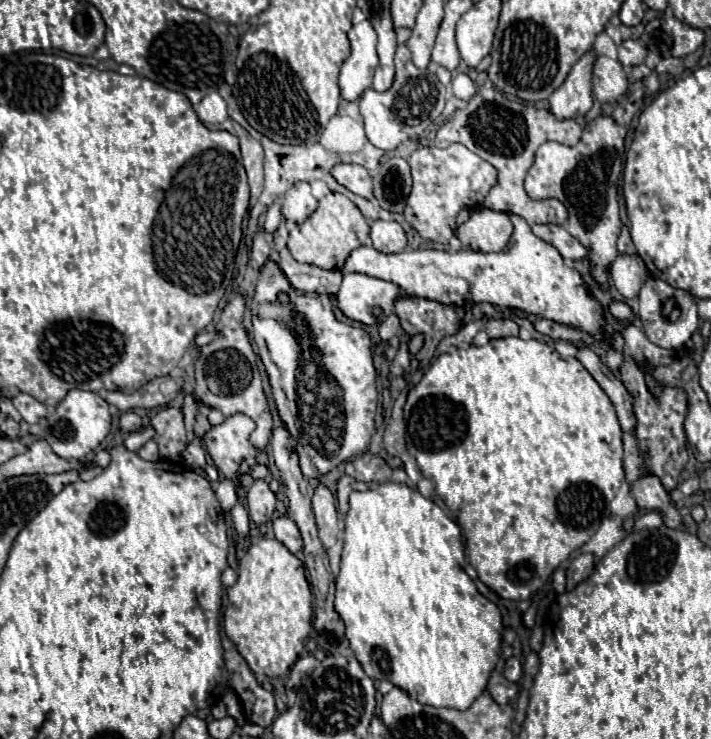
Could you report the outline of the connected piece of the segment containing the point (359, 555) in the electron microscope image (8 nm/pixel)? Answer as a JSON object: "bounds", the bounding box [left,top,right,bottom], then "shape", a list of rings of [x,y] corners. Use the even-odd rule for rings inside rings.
{"bounds":[336,482,502,710],"shape":[[[382,482],[372,490],[366,492],[352,492],[350,494],[350,510],[346,514],[346,536],[344,536],[344,550],[342,550],[342,562],[340,572],[336,578],[336,612],[344,620],[346,626],[346,638],[356,656],[356,660],[362,664],[364,672],[372,680],[388,680],[400,690],[408,692],[412,698],[416,698],[423,705],[436,708],[456,708],[464,710],[470,708],[470,704],[486,690],[490,672],[494,670],[498,658],[500,658],[500,642],[502,642],[502,614],[494,602],[484,598],[470,576],[464,572],[464,546],[460,542],[460,526],[454,522],[446,512],[436,506],[432,500],[424,498],[418,490],[412,490],[404,484],[394,482]]]}

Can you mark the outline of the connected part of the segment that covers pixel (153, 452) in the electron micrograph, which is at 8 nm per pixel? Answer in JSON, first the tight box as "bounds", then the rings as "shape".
{"bounds":[138,440,158,460],"shape":[[[148,440],[138,451],[138,455],[144,460],[158,460],[158,446],[154,440]]]}

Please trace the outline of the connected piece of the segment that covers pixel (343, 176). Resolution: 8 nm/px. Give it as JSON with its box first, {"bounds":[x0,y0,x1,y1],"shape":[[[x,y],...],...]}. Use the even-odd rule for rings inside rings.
{"bounds":[330,164,374,198],"shape":[[[336,164],[330,174],[346,186],[350,192],[364,196],[364,198],[374,198],[372,196],[372,178],[364,166],[358,164]]]}

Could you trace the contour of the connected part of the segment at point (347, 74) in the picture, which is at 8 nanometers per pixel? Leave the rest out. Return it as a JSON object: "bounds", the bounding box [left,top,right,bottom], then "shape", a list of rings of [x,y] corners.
{"bounds":[340,20,378,100],"shape":[[[362,20],[348,30],[352,44],[350,56],[340,68],[340,90],[344,100],[356,100],[364,90],[372,86],[372,76],[378,66],[376,54],[376,30],[370,20]]]}

